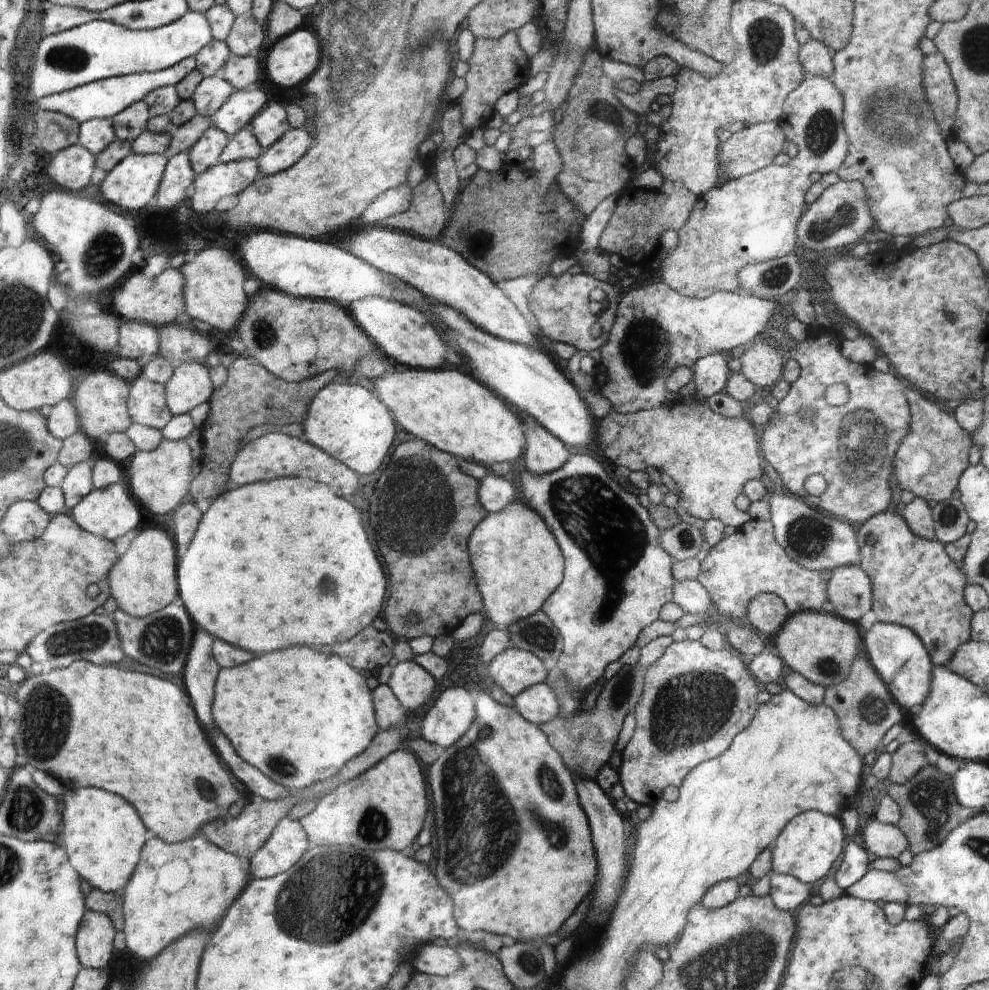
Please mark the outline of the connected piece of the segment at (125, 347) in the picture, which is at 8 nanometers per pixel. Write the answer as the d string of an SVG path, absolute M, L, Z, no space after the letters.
M122 321L119 330L120 356L140 360L146 354L154 356L159 352L158 328L140 321Z

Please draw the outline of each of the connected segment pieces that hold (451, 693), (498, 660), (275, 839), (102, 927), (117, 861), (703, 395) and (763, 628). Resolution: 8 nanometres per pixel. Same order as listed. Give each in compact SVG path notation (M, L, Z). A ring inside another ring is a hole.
M460 686L446 688L426 712L420 736L428 743L446 749L467 733L474 718L476 710L470 692Z
M512 646L490 662L494 683L508 696L518 697L524 690L544 683L548 665L538 655Z
M284 817L272 835L248 859L253 879L282 874L307 852L309 840L299 821Z
M86 912L76 934L76 952L82 968L105 969L110 960L115 926L106 914Z
M96 787L67 789L64 796L63 824L64 845L70 858L72 866L76 866L80 878L84 878L90 884L90 888L102 890L106 893L121 892L127 886L134 867L141 857L143 844L146 842L145 824L140 822L140 816L136 814L132 803L126 802L120 795L112 794L107 790Z
M721 353L699 358L692 368L694 370L692 380L696 385L695 398L708 400L724 390L732 374L728 367L728 359L727 355Z
M772 593L755 596L747 608L747 624L763 637L778 633L789 616L784 601Z

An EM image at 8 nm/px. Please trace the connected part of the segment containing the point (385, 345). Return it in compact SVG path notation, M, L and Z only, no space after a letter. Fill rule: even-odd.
M382 297L357 298L346 309L374 340L379 350L384 352L388 362L424 370L449 367L446 362L449 354L447 344L443 342L435 326L418 309Z

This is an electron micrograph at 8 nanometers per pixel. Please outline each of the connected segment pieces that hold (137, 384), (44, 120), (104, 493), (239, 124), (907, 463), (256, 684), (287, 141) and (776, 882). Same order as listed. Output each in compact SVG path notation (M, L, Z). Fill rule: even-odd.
M142 374L130 382L128 410L141 425L158 430L166 428L174 416L167 407L166 386L145 379Z
M40 109L37 112L37 125L36 134L46 153L58 154L79 142L79 122L64 113Z
M120 483L107 486L106 489L93 488L73 506L71 516L84 530L91 531L93 535L109 541L115 541L126 532L134 530L140 522L140 512L136 502L128 496L128 492Z
M252 88L250 92L246 90L234 91L228 100L213 114L211 124L219 127L229 138L234 136L242 127L245 127L251 120L261 112L268 99L264 92L257 88Z
M908 386L911 401L911 429L896 453L895 467L899 486L927 503L947 501L959 484L958 478L967 470L970 436L954 414L941 410L942 405L926 398L916 387ZM922 396L922 397L921 397Z
M306 646L259 654L244 665L221 668L214 690L211 713L215 726L226 735L244 762L288 790L300 792L328 780L344 764L370 748L377 737L374 698L364 676L334 654L324 656Z
M291 128L257 159L262 164L264 174L273 175L290 169L296 161L307 154L308 149L310 149L310 134L300 128Z
M770 874L770 898L775 900L780 910L792 913L798 906L808 903L811 886L791 875Z

